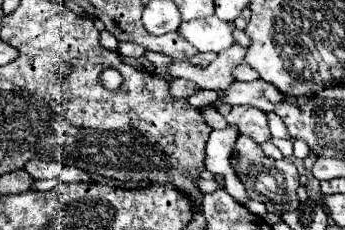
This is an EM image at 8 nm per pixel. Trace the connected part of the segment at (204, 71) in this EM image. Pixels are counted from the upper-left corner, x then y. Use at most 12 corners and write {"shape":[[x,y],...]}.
{"shape":[[235,43],[217,53],[209,67],[173,60],[171,76],[200,89],[227,89],[231,69],[243,61],[245,49]]}

